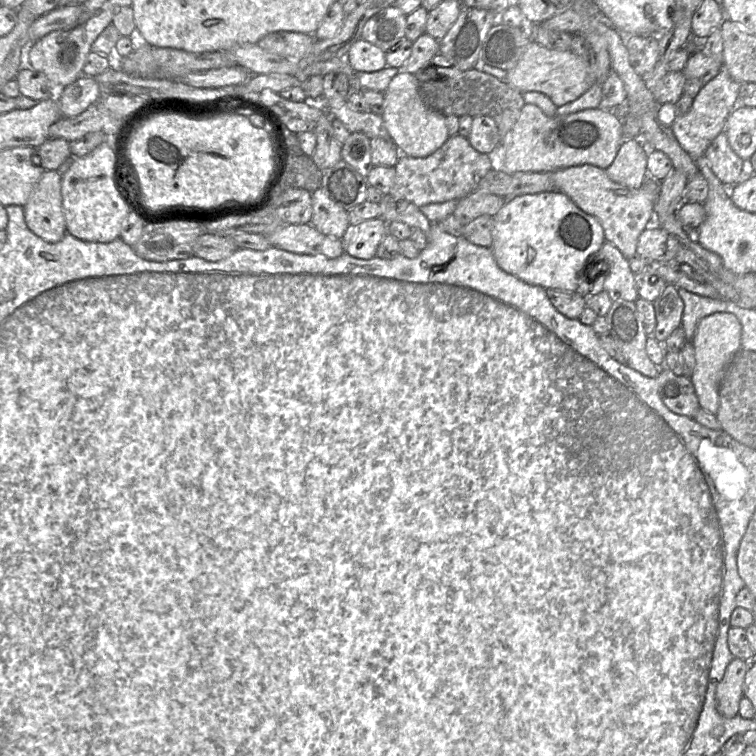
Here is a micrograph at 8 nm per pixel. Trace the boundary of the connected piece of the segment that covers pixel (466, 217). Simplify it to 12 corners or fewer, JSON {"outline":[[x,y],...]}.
{"outline":[[474,191],[459,200],[453,216],[465,226],[495,216],[506,198]]}

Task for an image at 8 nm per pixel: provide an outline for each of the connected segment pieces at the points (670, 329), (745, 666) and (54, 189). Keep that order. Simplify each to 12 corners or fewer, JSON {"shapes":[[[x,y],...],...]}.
{"shapes":[[[674,284],[653,301],[660,343],[682,325],[684,301]],[[733,658],[716,690],[723,717],[738,714],[749,661]],[[45,170],[23,206],[49,243],[67,233],[60,173]]]}

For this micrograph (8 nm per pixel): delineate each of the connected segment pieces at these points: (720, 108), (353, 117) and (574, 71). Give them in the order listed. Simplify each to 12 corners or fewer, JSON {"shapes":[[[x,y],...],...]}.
{"shapes":[[[722,66],[672,131],[694,161],[738,105],[740,83]],[[323,102],[332,118],[350,133],[370,139],[389,139],[380,115],[352,110]],[[531,41],[505,82],[555,105],[597,79],[588,60]]]}

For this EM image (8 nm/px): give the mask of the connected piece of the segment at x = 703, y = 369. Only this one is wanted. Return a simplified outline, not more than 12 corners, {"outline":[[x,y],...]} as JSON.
{"outline":[[732,313],[702,318],[690,377],[700,408],[716,415],[725,371],[741,349]]}

